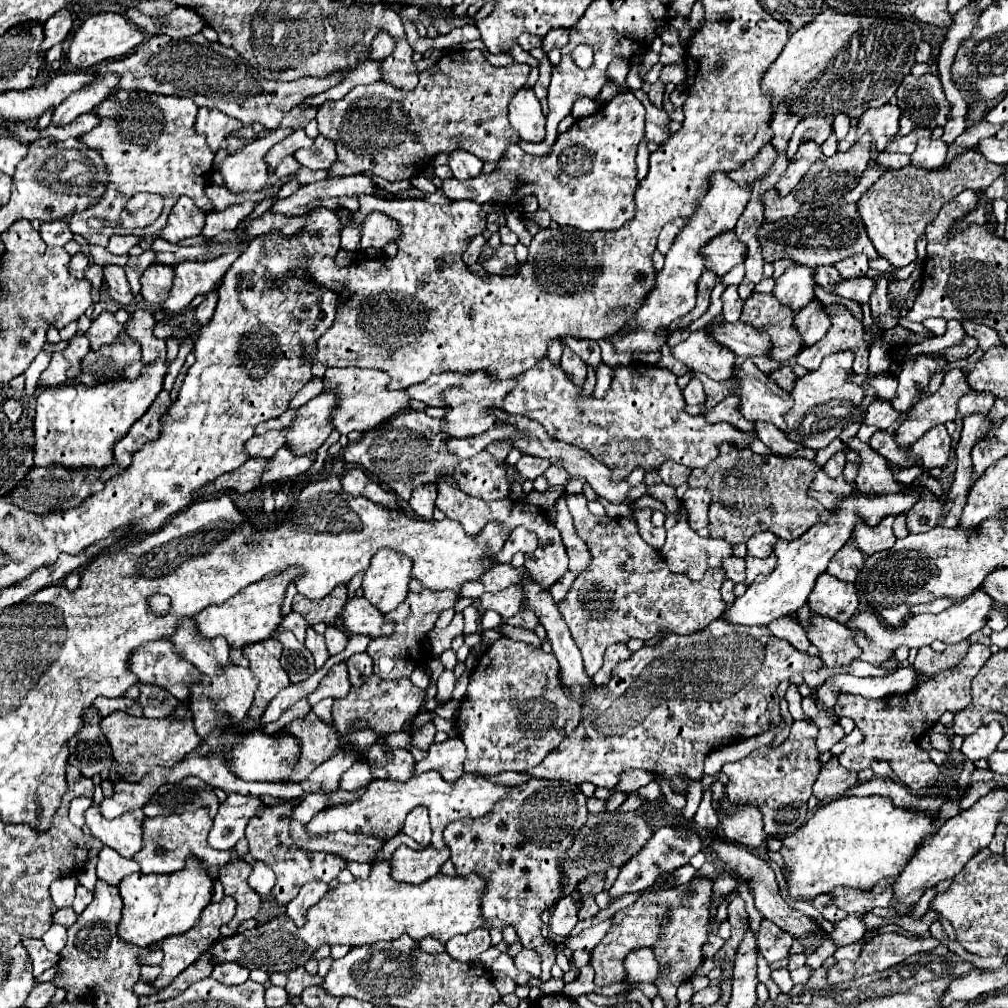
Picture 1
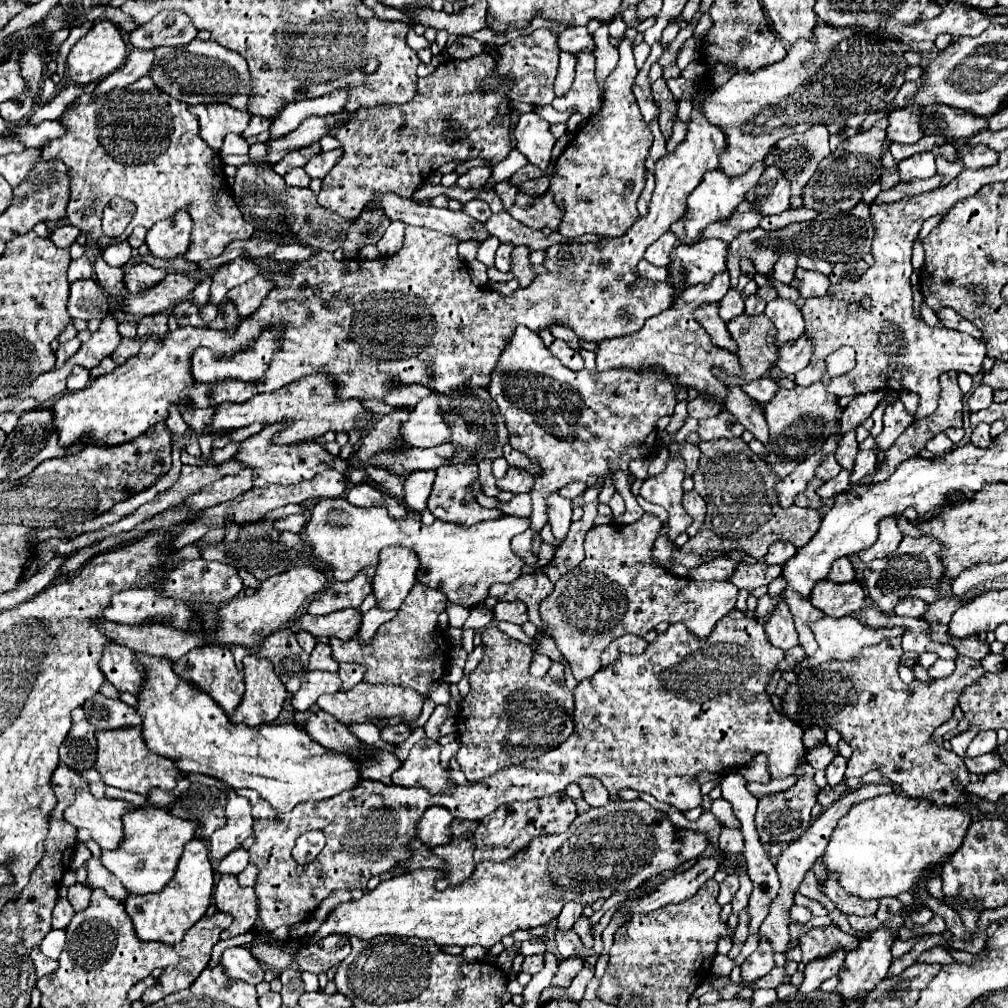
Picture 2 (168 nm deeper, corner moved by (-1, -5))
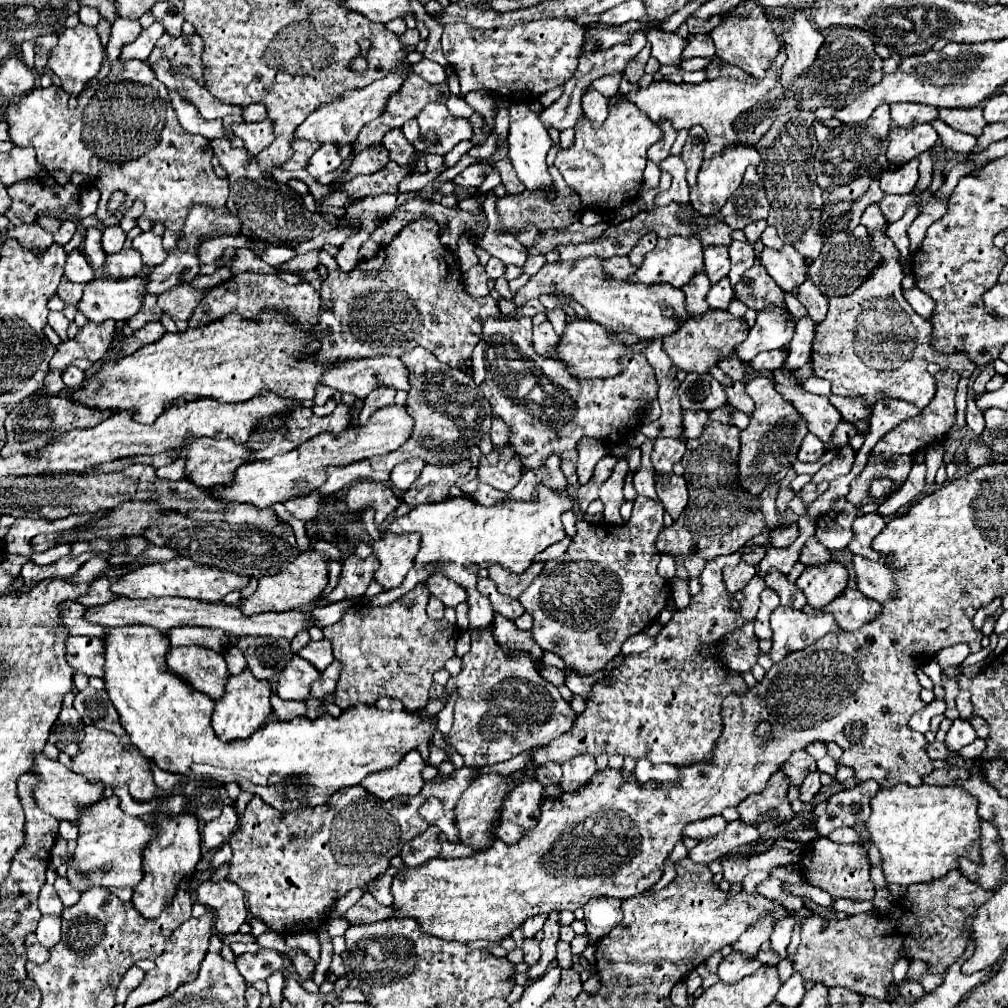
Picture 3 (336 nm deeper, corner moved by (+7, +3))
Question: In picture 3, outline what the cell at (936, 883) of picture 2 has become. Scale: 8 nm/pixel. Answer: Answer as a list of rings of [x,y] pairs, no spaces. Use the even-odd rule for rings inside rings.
[[[951,870],[939,880],[909,886],[907,896],[897,904],[897,910],[891,910],[887,916],[879,916],[871,910],[847,916],[839,922],[829,922],[815,914],[802,926],[793,968],[799,970],[805,980],[851,988],[853,992],[885,1000],[887,984],[893,980],[891,966],[895,958],[923,958],[929,962],[933,974],[943,974],[969,942],[971,934],[965,926],[967,918],[975,916],[977,908],[991,896],[993,892],[979,888],[959,870]]]

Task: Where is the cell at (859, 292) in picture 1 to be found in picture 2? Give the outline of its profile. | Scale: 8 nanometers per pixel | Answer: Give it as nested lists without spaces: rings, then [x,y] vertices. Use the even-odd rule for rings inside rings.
[[[795,268],[795,278],[801,282],[797,286],[801,298],[813,298],[813,296],[825,296],[829,288],[829,278],[819,272],[809,272],[803,268]]]

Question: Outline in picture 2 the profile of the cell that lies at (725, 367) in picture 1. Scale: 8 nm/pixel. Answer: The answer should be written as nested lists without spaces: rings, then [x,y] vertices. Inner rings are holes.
[[[715,302],[701,304],[701,308],[695,310],[695,320],[709,332],[715,346],[725,348],[729,352],[735,352],[735,342],[731,340],[727,328],[725,328],[725,322],[719,316],[719,310],[717,310]]]

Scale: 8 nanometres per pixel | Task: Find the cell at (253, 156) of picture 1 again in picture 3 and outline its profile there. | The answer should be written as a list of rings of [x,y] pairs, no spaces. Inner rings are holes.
[[[385,76],[383,80],[377,80],[375,84],[369,84],[369,86],[361,88],[361,90],[347,92],[347,96],[343,100],[319,106],[315,112],[311,112],[307,116],[307,120],[303,124],[297,126],[297,130],[293,134],[293,140],[311,140],[311,142],[321,142],[321,144],[323,142],[351,144],[357,138],[357,134],[361,132],[361,128],[381,114],[381,110],[387,104],[387,96],[391,96],[391,92],[399,90],[401,84],[403,84],[403,78]]]

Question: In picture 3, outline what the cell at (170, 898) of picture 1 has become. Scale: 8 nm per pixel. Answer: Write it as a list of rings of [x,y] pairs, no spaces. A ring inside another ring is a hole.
[[[145,814],[141,818],[151,820],[151,824],[159,824],[159,836],[155,838],[155,844],[147,848],[147,856],[143,864],[145,876],[133,888],[131,902],[145,920],[153,920],[167,908],[171,896],[177,894],[183,882],[191,884],[197,880],[195,870],[201,860],[201,836],[197,830],[197,818],[189,814],[179,814],[175,818],[167,818],[163,814]]]

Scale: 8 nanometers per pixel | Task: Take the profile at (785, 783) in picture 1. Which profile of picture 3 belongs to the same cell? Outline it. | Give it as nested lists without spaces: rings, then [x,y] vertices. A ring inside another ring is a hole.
[[[783,770],[775,772],[763,792],[747,796],[741,806],[737,806],[741,820],[749,826],[755,826],[763,838],[781,840],[781,836],[787,834],[787,822],[795,818],[787,798],[789,788],[789,776]]]

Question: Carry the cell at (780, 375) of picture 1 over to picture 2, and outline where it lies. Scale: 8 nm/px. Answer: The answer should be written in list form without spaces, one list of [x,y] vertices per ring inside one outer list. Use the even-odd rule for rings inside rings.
[[[759,378],[759,380],[753,380],[751,384],[745,384],[741,388],[745,394],[749,394],[753,400],[761,402],[761,404],[767,404],[771,400],[771,396],[779,390],[779,386],[771,380],[771,378]]]

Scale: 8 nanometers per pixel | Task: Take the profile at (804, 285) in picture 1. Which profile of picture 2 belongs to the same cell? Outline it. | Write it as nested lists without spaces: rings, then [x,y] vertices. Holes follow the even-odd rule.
[[[777,298],[773,302],[767,304],[765,316],[771,318],[773,326],[775,326],[775,336],[767,338],[767,344],[771,346],[785,346],[785,344],[793,344],[799,340],[799,336],[803,336],[803,316],[801,310],[783,298]]]

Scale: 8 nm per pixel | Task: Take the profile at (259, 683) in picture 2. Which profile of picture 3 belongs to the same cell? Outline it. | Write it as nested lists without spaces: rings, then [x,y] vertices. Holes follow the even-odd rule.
[[[245,668],[237,676],[229,676],[227,682],[227,692],[223,700],[215,702],[215,712],[213,712],[213,730],[221,740],[237,740],[237,738],[247,738],[251,736],[257,728],[261,728],[269,716],[271,704],[271,682],[269,680],[259,680],[253,676],[249,668]]]

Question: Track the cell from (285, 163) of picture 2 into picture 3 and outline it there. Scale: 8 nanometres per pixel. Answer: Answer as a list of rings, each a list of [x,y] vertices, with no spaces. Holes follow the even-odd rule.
[[[295,140],[295,142],[291,144],[293,156],[291,156],[287,162],[283,162],[281,168],[283,168],[283,170],[299,170],[299,168],[303,168],[303,166],[307,164],[307,160],[313,156],[313,152],[319,150],[319,146],[321,146],[321,144],[315,144],[315,142]]]

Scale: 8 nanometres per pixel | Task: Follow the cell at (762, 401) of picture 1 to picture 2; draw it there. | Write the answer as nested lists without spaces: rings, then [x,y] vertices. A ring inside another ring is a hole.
[[[721,272],[717,274],[709,284],[699,284],[699,286],[691,286],[685,288],[685,292],[681,292],[681,296],[677,298],[677,302],[663,310],[659,316],[653,316],[651,320],[647,320],[647,324],[633,334],[627,336],[619,336],[619,338],[611,338],[611,340],[601,340],[597,344],[597,370],[611,370],[611,368],[631,368],[631,370],[651,370],[653,366],[661,366],[665,370],[665,376],[673,376],[679,382],[683,382],[689,388],[697,388],[697,390],[707,390],[711,394],[711,400],[715,402],[725,402],[725,384],[719,382],[713,372],[711,366],[719,366],[729,370],[731,374],[739,374],[739,362],[737,356],[717,348],[711,344],[711,338],[707,336],[707,332],[703,332],[703,328],[695,322],[693,318],[693,310],[703,304],[703,302],[719,302],[725,292],[729,290],[729,272]]]

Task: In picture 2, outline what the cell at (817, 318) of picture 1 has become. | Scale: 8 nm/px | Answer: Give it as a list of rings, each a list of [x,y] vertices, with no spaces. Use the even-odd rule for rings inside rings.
[[[801,336],[793,346],[779,348],[779,356],[773,366],[785,374],[795,374],[805,364],[809,364],[809,358],[811,358],[811,342],[805,336]]]

